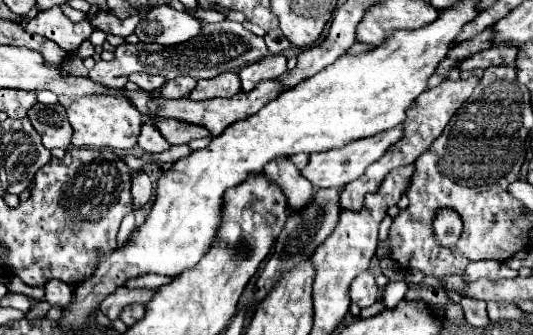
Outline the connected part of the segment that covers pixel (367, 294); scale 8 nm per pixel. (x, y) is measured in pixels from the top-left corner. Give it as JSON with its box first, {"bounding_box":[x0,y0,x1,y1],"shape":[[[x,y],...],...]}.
{"bounding_box":[350,271,380,309],"shape":[[[364,271],[362,275],[354,277],[354,283],[350,283],[350,301],[356,303],[360,309],[370,307],[380,297],[380,291],[376,287],[374,275]]]}

